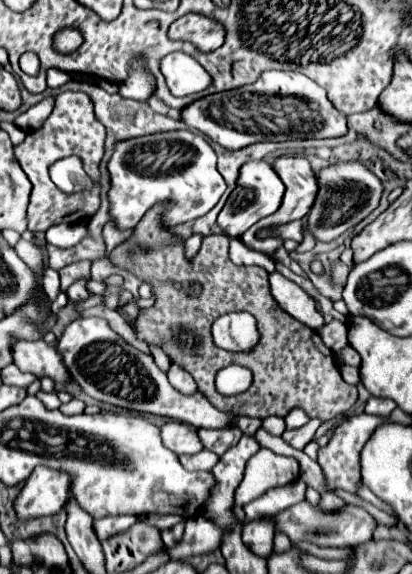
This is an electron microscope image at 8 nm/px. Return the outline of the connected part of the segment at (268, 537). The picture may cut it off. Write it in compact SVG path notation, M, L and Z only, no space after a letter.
M256 518L250 520L248 526L244 526L242 532L242 540L244 544L258 556L268 558L272 554L274 548L274 530L272 530L272 522L264 522L264 518Z

